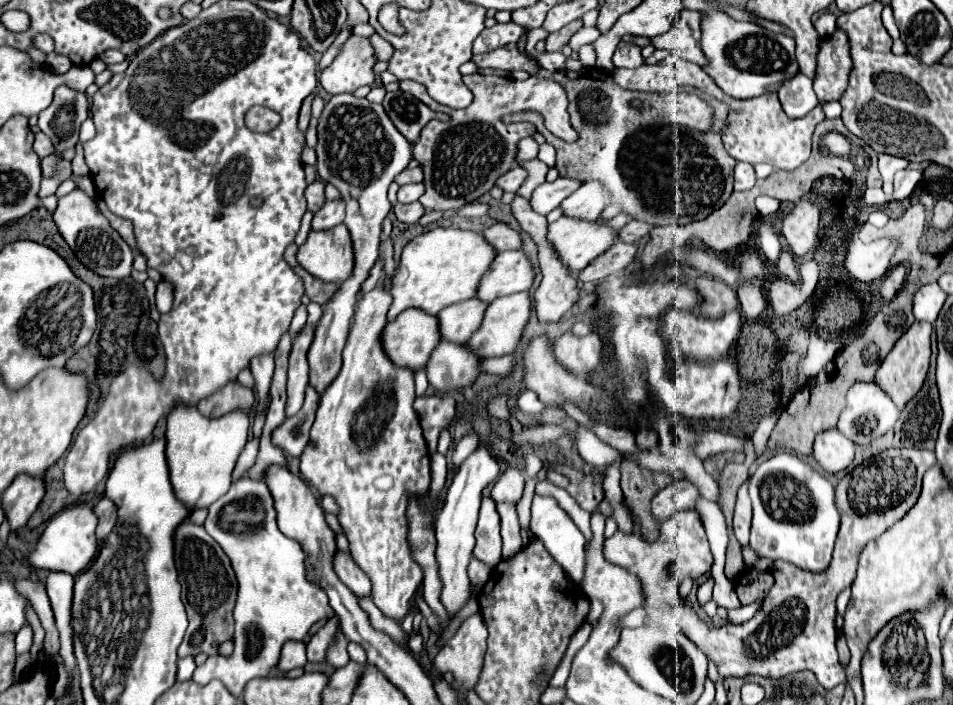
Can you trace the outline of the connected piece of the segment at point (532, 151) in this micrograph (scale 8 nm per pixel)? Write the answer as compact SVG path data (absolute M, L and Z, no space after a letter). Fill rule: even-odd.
M526 137L518 143L516 149L516 163L524 163L524 161L532 161L538 155L538 143L532 137Z

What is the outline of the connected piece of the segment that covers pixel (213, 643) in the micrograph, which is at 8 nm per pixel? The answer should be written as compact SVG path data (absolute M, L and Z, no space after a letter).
M190 519L176 531L176 569L178 581L182 585L182 601L188 613L188 629L182 645L178 647L178 657L196 657L200 651L206 655L216 655L222 641L232 639L232 609L236 603L236 577L232 573L230 561L220 549L220 545L206 533L206 529L194 525Z

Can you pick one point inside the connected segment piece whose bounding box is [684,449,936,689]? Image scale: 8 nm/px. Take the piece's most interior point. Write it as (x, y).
(794, 630)

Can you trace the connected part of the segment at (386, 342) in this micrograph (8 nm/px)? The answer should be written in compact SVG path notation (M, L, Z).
M406 309L380 333L382 349L396 367L418 371L428 361L440 335L436 333L436 317L420 313L420 309Z

